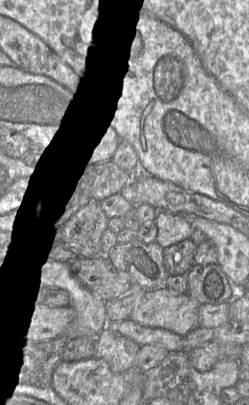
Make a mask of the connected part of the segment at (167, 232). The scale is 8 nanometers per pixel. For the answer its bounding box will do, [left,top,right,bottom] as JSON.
[155,210,193,248]

